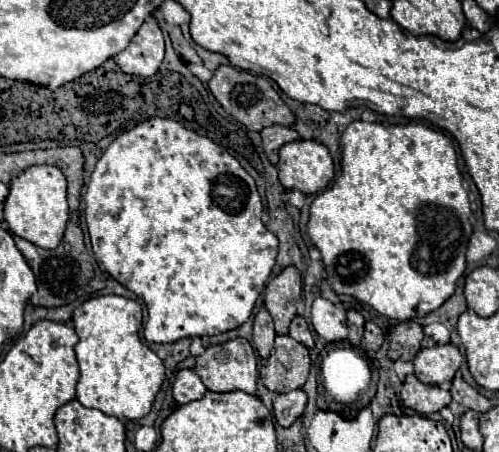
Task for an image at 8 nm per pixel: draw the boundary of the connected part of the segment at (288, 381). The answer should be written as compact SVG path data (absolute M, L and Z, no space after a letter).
M278 336L270 358L264 362L260 376L270 392L286 394L302 388L310 372L308 348L290 336Z

